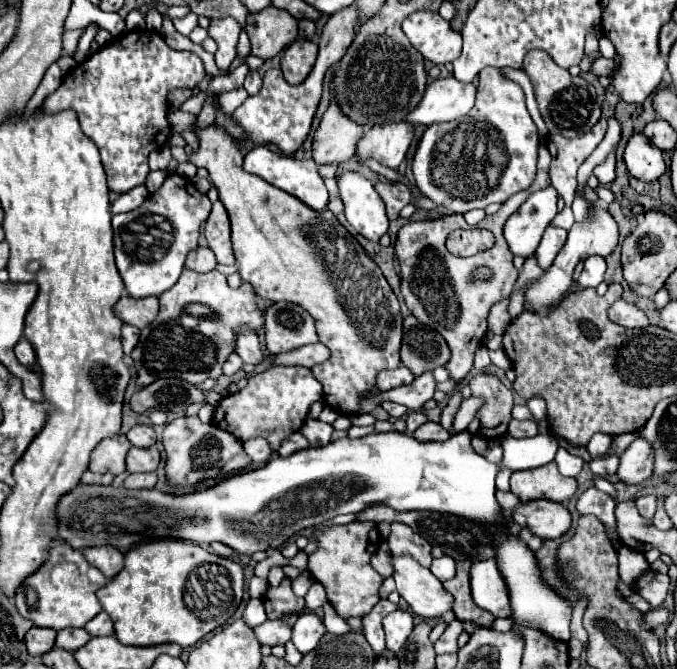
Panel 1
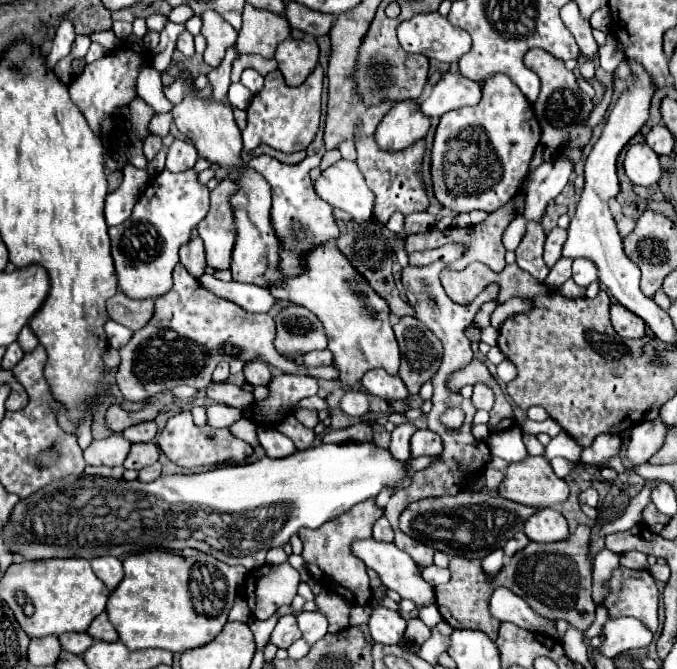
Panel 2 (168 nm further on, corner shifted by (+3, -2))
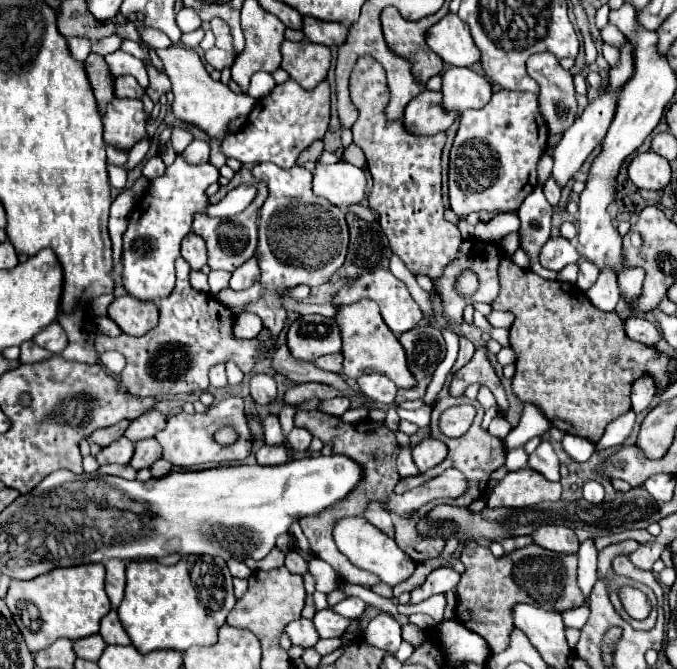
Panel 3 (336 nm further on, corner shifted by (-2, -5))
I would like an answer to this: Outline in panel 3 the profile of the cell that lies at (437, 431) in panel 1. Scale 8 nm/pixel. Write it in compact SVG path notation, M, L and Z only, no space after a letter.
M423 438L415 448L413 448L413 462L417 464L419 472L425 472L433 466L437 466L443 458L447 456L447 446L445 442L437 440L437 438Z

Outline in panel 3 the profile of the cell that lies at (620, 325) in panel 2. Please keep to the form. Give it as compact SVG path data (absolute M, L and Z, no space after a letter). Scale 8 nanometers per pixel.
M629 316L625 320L625 332L631 340L637 340L637 342L643 342L647 346L655 346L661 338L657 326L645 318L639 318L639 316Z

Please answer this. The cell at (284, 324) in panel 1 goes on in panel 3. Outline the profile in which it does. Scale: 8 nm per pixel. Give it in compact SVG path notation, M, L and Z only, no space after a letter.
M319 314L299 316L287 330L287 346L299 360L317 360L341 350L339 328L333 318Z

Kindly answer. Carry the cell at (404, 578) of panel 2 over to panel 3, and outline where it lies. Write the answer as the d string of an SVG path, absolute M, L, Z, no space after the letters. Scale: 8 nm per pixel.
M353 516L353 518L343 518L335 530L333 530L333 538L335 544L339 546L339 550L351 560L351 564L359 566L361 570L373 572L375 576L379 576L381 582L389 584L389 586L397 586L405 580L409 580L417 568L417 564L395 544L393 538L381 534L371 522L367 522L365 518Z

